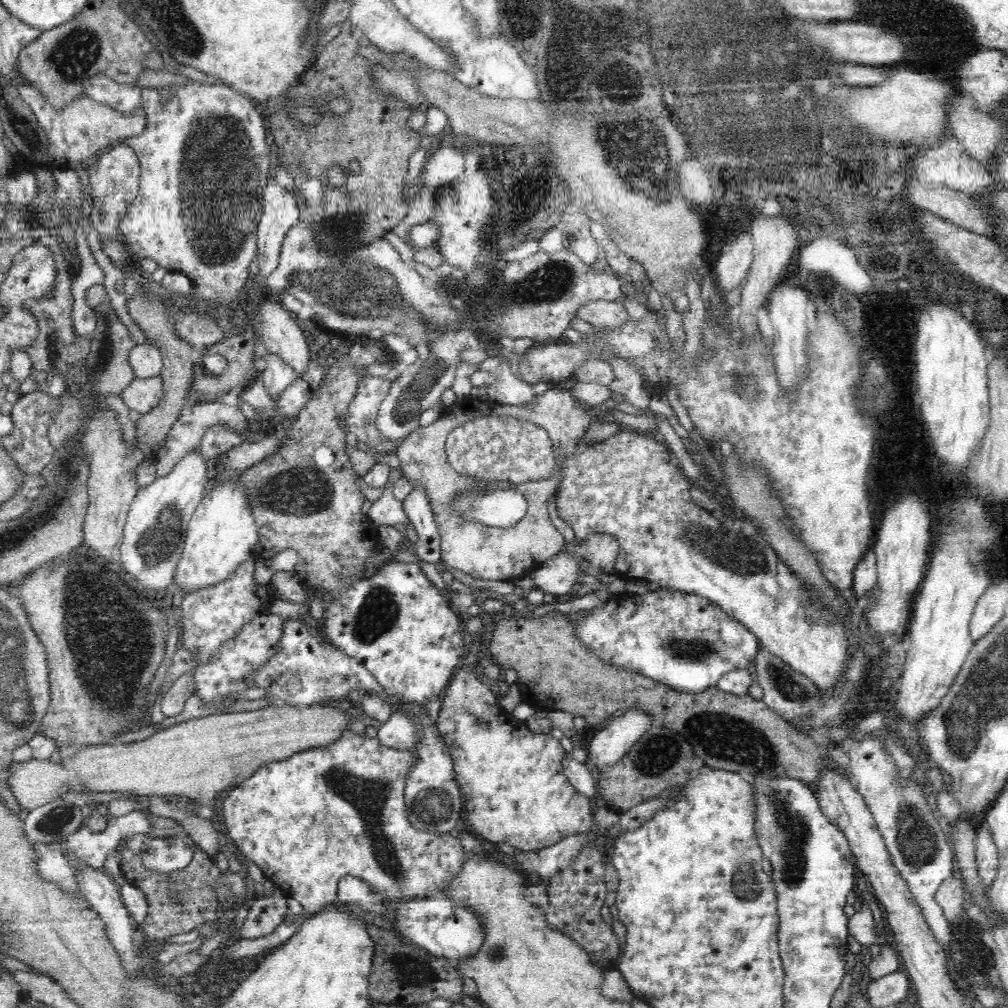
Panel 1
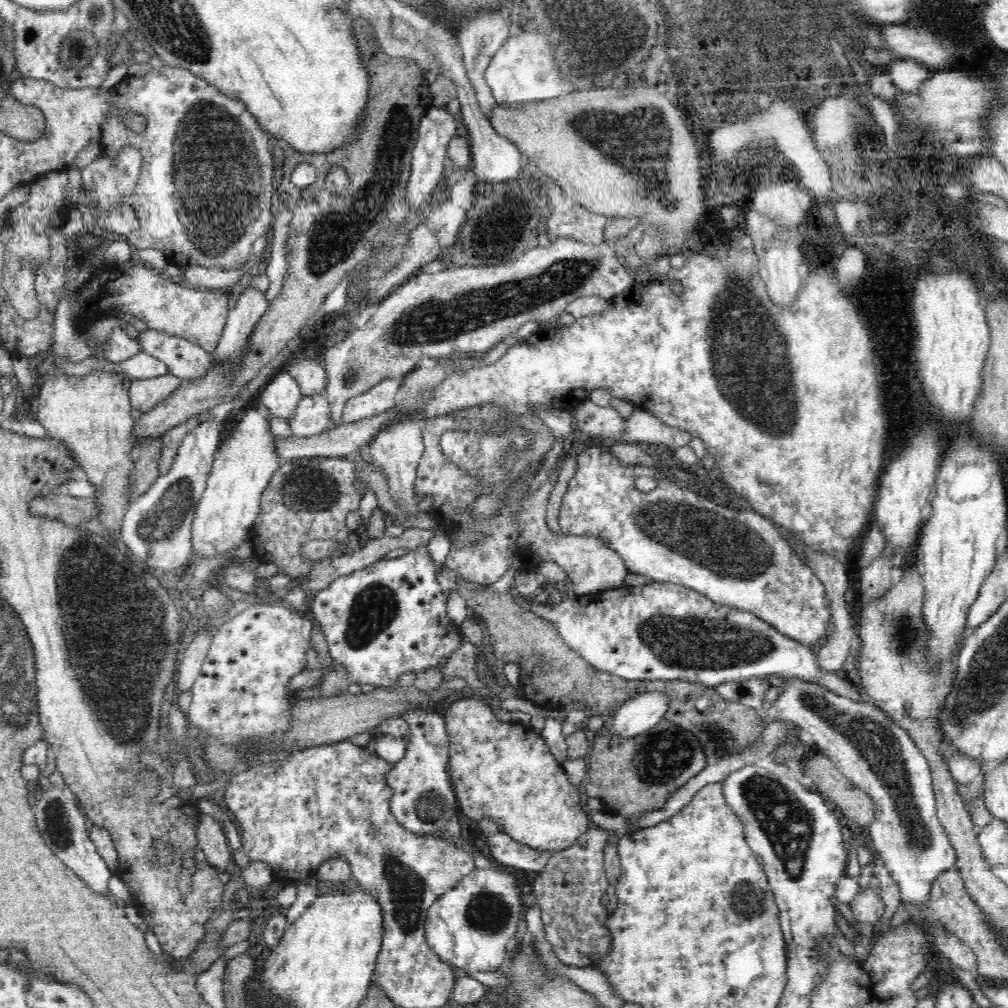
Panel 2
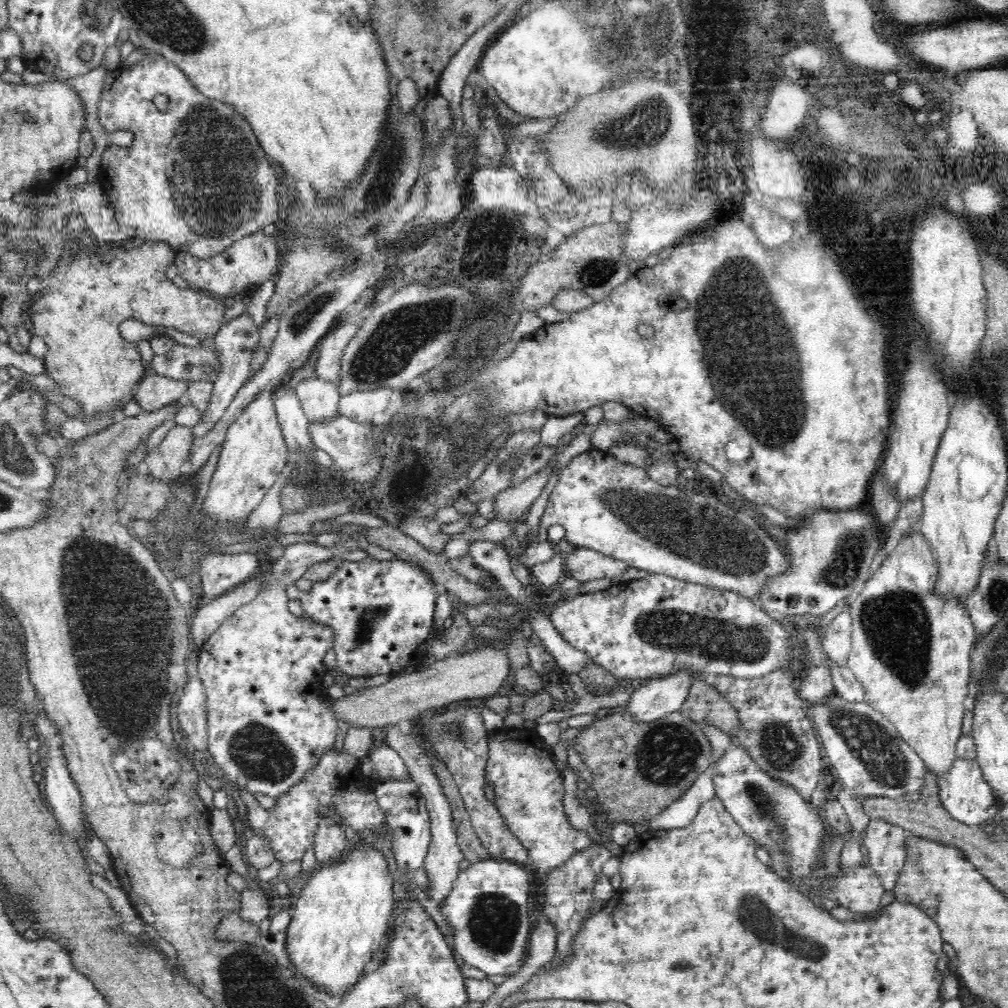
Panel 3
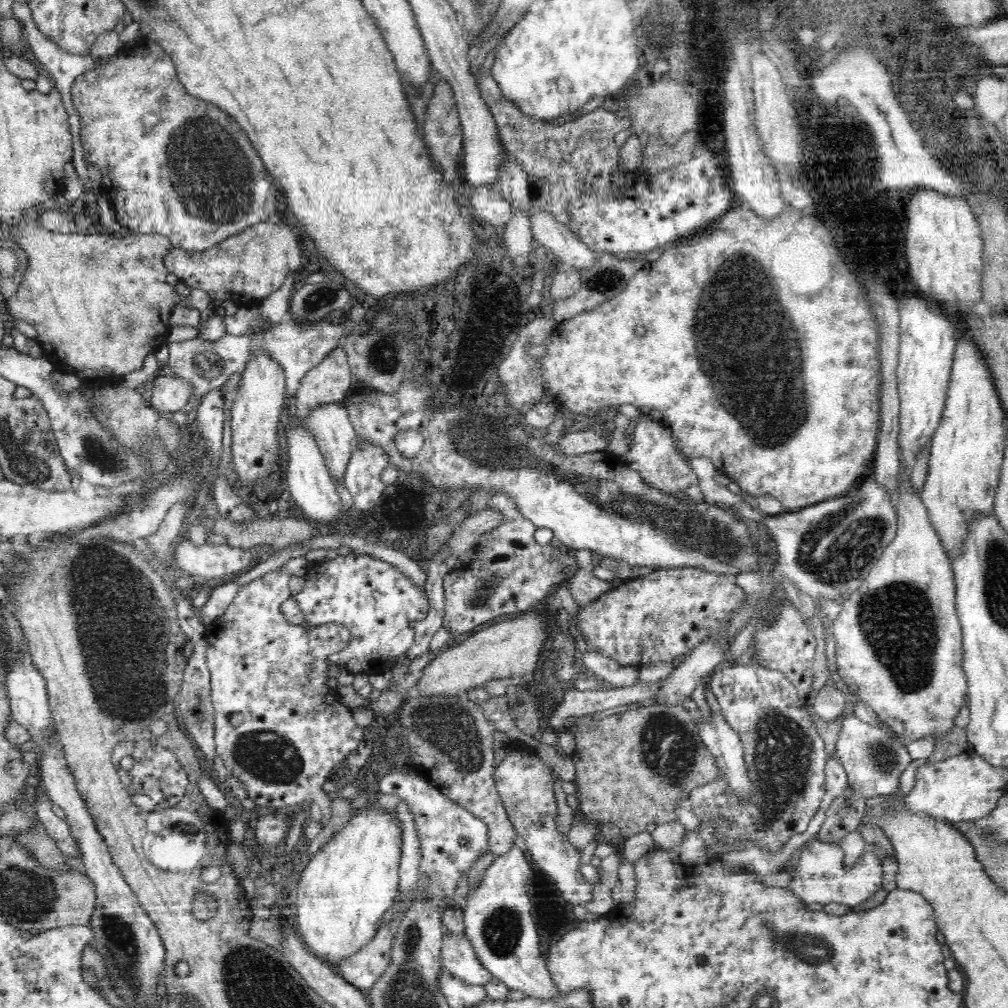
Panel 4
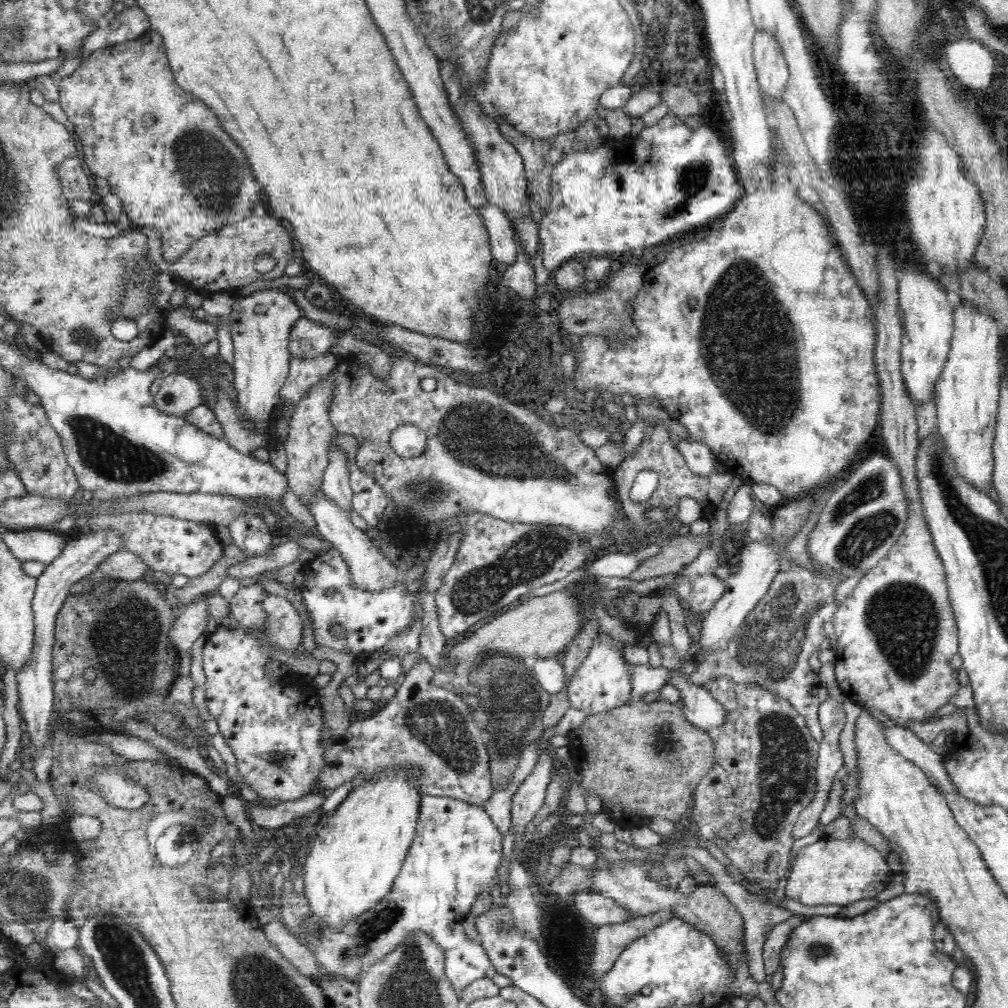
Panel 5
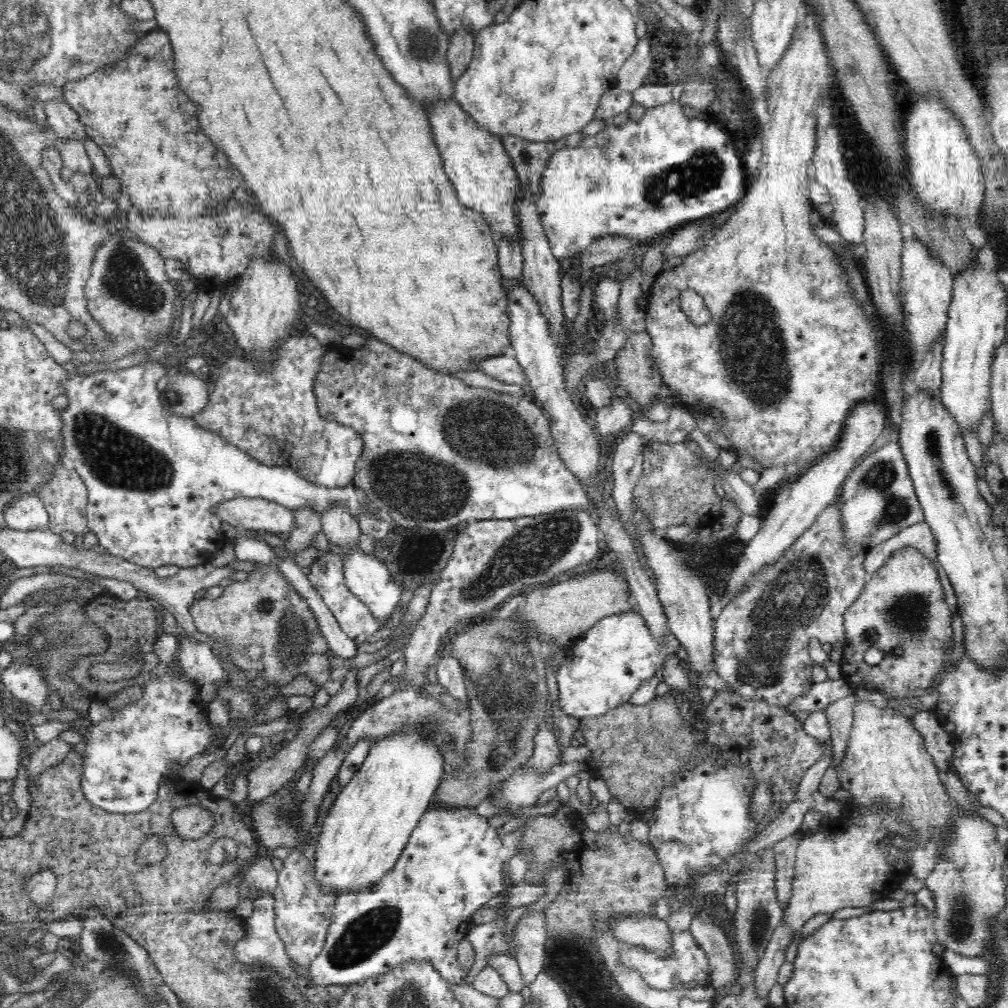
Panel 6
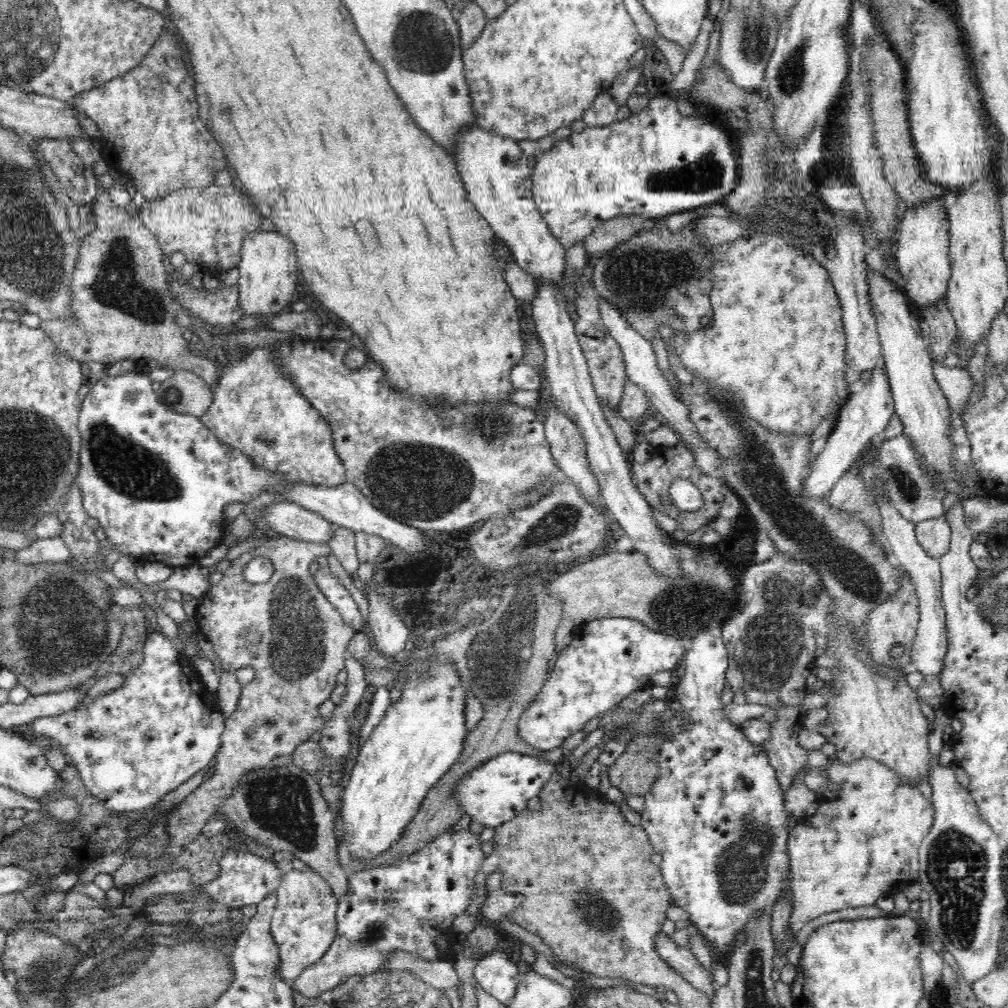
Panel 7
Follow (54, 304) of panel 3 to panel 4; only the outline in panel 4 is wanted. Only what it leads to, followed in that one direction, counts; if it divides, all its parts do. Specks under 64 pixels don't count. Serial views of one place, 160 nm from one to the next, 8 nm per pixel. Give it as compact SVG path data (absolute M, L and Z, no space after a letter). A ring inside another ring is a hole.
M28 219L24 222L25 228L16 228L14 236L16 237L16 243L20 244L29 258L29 265L25 272L18 292L10 298L10 300L4 302L5 312L7 316L12 319L18 319L24 321L30 326L33 326L37 330L37 341L41 344L41 347L45 350L43 356L45 356L54 366L53 370L61 373L73 374L81 381L82 387L86 388L98 388L104 385L117 385L121 384L126 375L134 372L141 372L144 366L144 358L150 352L154 353L156 349L160 347L167 340L169 333L169 320L174 312L176 306L182 306L186 309L196 309L192 306L190 298L182 298L175 289L174 285L170 285L166 282L166 276L169 272L164 264L165 256L174 248L172 243L168 239L168 236L160 234L133 234L132 236L126 236L126 238L119 237L119 235L113 235L109 233L103 233L98 235L86 235L79 231L69 234L58 234L58 232L46 232L38 227L38 221Z

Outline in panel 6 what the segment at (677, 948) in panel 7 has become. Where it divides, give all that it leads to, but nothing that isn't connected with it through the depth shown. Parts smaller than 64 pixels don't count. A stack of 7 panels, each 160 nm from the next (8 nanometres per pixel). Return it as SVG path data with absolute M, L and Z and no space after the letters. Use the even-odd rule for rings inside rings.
M612 914L608 918L610 932L619 940L640 946L654 952L670 952L672 950L672 930L666 921L652 914Z

